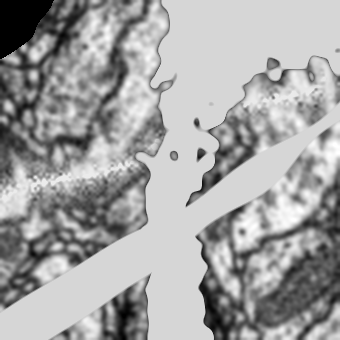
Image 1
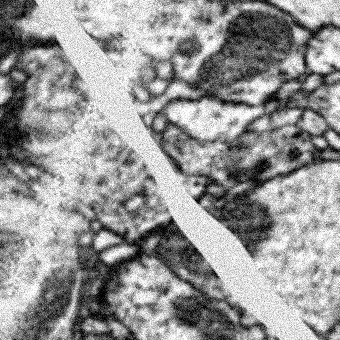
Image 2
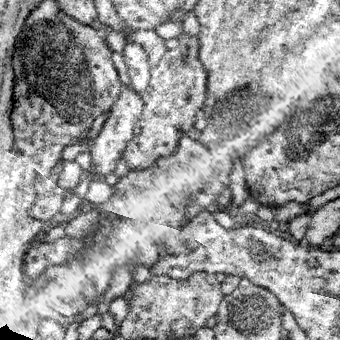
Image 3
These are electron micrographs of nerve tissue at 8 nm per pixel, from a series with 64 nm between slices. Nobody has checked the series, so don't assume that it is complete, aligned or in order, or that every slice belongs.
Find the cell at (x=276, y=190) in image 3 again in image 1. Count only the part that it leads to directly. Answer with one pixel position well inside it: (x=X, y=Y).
(x=81, y=74)

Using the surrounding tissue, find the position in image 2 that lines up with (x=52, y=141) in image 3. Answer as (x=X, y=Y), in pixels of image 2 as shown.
(x=183, y=48)

